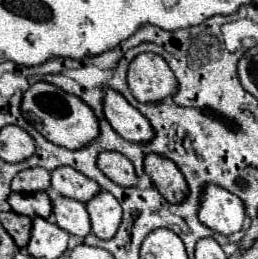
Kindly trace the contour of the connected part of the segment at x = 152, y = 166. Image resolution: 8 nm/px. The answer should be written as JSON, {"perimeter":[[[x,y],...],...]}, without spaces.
{"perimeter":[[[150,153],[144,159],[144,171],[168,203],[182,203],[186,199],[188,183],[170,159]]]}

